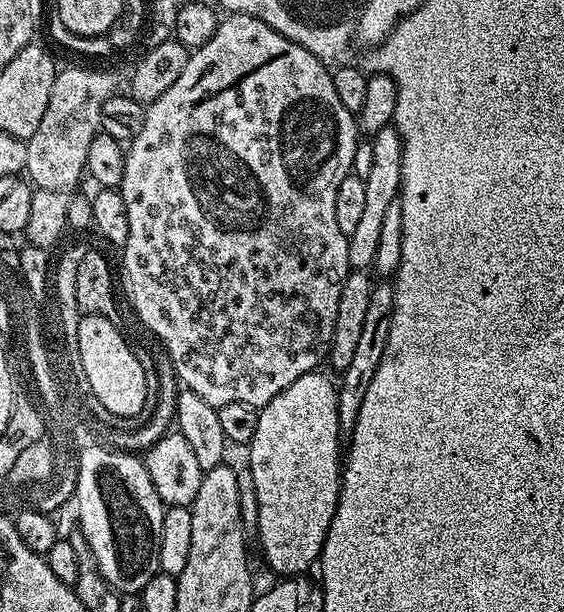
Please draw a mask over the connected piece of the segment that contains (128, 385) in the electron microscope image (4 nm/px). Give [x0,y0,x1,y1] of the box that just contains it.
[77,315,147,416]

